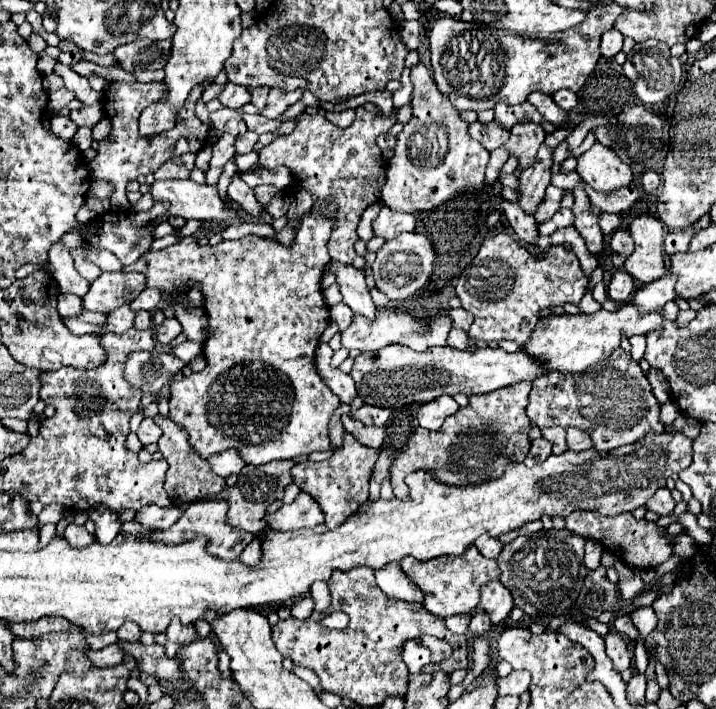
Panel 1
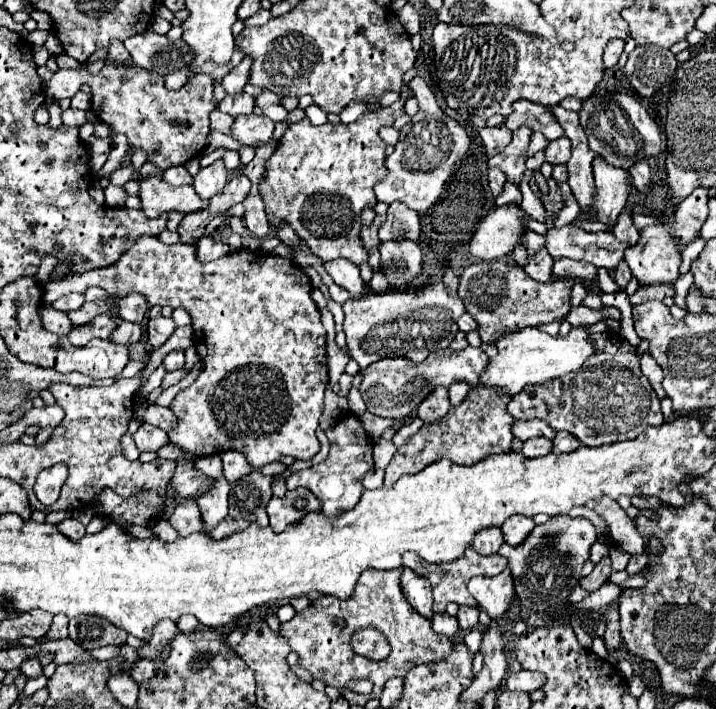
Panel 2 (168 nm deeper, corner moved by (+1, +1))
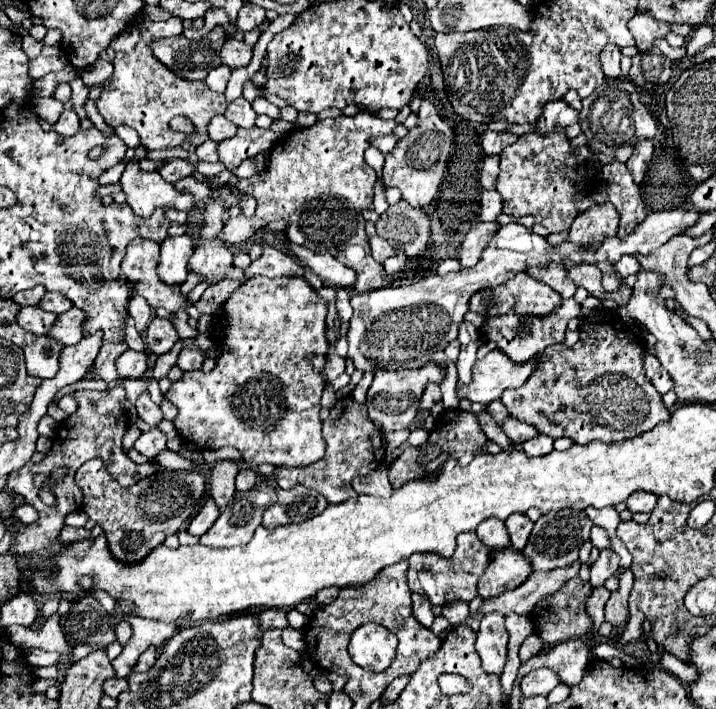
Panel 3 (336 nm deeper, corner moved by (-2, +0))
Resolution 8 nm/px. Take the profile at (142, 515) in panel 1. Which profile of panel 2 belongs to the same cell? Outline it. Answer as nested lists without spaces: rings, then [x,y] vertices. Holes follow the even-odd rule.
[[[186,499],[182,505],[178,505],[172,515],[168,517],[170,525],[178,531],[180,537],[192,535],[196,531],[202,531],[202,521],[200,521],[200,511],[194,499]]]

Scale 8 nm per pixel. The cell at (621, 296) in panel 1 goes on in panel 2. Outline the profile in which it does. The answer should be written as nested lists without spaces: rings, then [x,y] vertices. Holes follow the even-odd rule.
[[[622,261],[620,265],[618,265],[618,269],[614,271],[614,281],[616,281],[616,285],[620,287],[620,291],[624,291],[626,289],[626,285],[628,285],[628,281],[632,279],[632,273],[630,273],[630,269],[628,269],[628,265],[626,265],[626,261]]]

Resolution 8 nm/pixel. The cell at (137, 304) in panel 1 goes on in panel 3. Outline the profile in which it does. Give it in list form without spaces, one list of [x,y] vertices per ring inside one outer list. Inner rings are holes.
[[[135,296],[129,304],[129,316],[135,320],[135,328],[143,332],[151,320],[151,306],[141,296]]]

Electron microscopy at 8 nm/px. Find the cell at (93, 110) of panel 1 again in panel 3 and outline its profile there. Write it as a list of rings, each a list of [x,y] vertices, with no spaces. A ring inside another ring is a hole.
[[[65,110],[65,112],[59,116],[59,120],[57,120],[57,124],[53,126],[53,130],[59,132],[61,136],[73,136],[73,134],[79,130],[79,116],[77,116],[73,110]]]

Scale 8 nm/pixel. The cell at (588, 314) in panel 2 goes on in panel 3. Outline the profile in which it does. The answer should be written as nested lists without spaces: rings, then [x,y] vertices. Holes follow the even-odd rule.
[[[651,354],[645,356],[645,374],[647,374],[647,378],[651,380],[651,384],[653,384],[661,394],[667,394],[667,392],[673,388],[669,372],[667,372],[665,368],[661,368],[659,360],[657,360],[655,356],[651,356]]]

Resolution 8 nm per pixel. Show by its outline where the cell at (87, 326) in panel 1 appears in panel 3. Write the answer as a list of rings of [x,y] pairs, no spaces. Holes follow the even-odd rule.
[[[27,306],[27,308],[21,308],[19,310],[19,316],[17,316],[17,324],[21,328],[25,328],[27,332],[33,332],[33,334],[47,334],[47,330],[51,328],[51,324],[55,322],[55,314],[51,312],[45,312],[41,310],[39,306]]]

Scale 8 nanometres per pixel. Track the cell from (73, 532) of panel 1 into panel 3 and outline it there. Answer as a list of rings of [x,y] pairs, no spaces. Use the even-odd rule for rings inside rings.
[[[65,526],[61,530],[61,536],[59,536],[59,542],[61,544],[75,544],[79,540],[85,540],[89,538],[89,530],[85,528],[71,528],[71,526]]]

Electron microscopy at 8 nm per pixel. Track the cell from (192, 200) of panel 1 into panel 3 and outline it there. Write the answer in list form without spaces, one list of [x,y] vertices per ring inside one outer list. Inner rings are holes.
[[[125,160],[125,172],[119,184],[127,204],[139,218],[147,218],[153,210],[167,206],[185,212],[193,208],[193,196],[177,192],[173,184],[159,176],[159,172],[143,172],[135,160]]]

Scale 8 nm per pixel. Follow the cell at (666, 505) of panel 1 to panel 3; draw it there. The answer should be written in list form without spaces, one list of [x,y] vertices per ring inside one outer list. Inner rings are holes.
[[[633,492],[629,498],[627,498],[627,510],[631,514],[637,514],[637,512],[651,512],[655,508],[655,502],[657,502],[657,496],[655,494],[649,494],[649,492]]]

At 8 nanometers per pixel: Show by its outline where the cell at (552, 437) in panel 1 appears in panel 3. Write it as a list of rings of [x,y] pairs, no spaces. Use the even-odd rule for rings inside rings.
[[[507,418],[503,422],[503,432],[515,442],[515,444],[523,444],[523,440],[529,440],[537,434],[537,430],[529,424],[523,424],[521,420],[513,420],[513,418]]]

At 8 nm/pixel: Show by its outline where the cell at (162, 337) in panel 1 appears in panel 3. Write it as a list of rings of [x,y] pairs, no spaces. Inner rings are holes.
[[[153,318],[147,328],[147,346],[153,354],[161,356],[173,348],[173,344],[179,340],[175,326],[171,320],[165,318]]]

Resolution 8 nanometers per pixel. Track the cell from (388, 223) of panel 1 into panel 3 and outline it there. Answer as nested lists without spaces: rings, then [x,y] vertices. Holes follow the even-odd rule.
[[[405,200],[389,206],[375,224],[377,234],[383,236],[393,248],[403,250],[407,257],[417,257],[429,245],[431,222],[421,208],[411,208]]]

